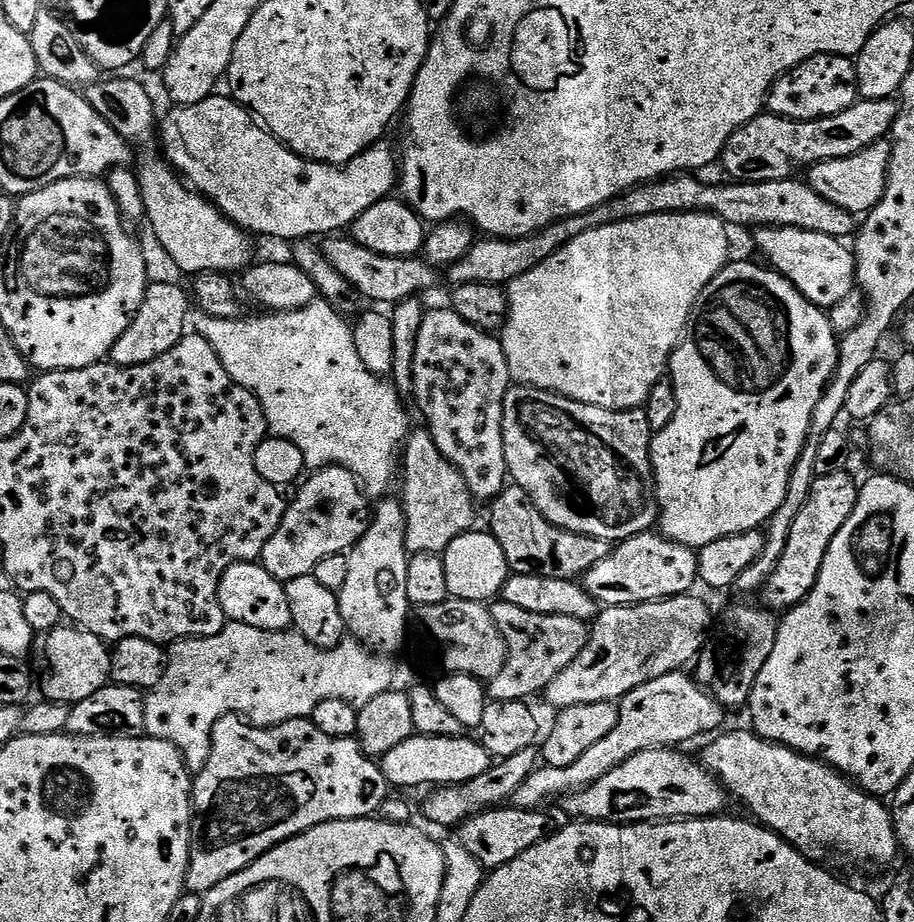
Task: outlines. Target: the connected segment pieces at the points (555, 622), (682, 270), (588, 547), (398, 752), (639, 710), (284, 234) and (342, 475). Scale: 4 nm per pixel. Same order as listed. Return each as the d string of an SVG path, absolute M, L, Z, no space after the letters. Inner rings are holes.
M496 602L491 605L493 622L496 624L496 629L499 630L502 638L508 647L508 657L502 666L502 674L498 674L498 678L494 678L490 682L490 696L492 700L522 700L527 701L528 696L539 697L546 686L550 686L550 682L554 682L554 678L558 678L558 674L562 674L562 670L566 670L566 666L570 666L570 662L574 662L574 658L578 658L578 654L582 654L582 646L586 646L588 641L589 625L583 620L575 620L574 618L566 618L565 616L551 616L550 614L530 614L526 610L522 610L518 606L510 606L503 602Z
M659 212L656 216L623 220L610 226L586 230L586 234L578 234L578 238L574 238L569 244L550 254L546 262L534 266L534 270L514 278L511 284L507 285L508 321L502 329L502 343L506 362L509 363L510 376L520 386L541 388L547 392L557 392L559 388L564 388L564 396L568 396L574 402L590 406L619 412L627 412L630 408L643 408L650 398L650 390L654 390L659 380L665 379L670 368L672 353L675 352L677 344L680 343L697 311L698 301L705 295L708 284L730 263L728 232L730 232L729 225L719 216L707 212Z
M515 486L504 490L490 501L488 524L492 536L498 538L502 554L506 554L509 573L518 576L541 576L579 581L591 568L608 557L609 541L583 536L554 526L535 508L526 490Z
M413 734L406 738L390 754L386 754L380 761L379 766L384 771L384 777L389 785L396 788L420 788L423 784L428 786L447 786L449 784L465 784L491 768L494 757L480 745L479 739L468 740L463 736L421 736Z
M684 670L671 672L662 678L654 678L654 682L638 686L619 701L618 707L618 722L614 730L610 730L610 734L602 738L602 742L590 746L590 750L586 750L586 754L582 754L582 758L578 758L578 762L570 766L537 767L514 793L511 803L517 808L536 810L555 796L567 798L574 792L582 792L594 782L598 782L598 778L606 778L606 774L622 766L622 762L634 758L634 754L642 754L651 748L675 749L677 746L684 746L680 744L702 735L703 732L715 733L715 728L726 716L726 709L715 700L712 693L697 684Z
M213 94L202 102L197 104L186 104L183 106L173 107L172 113L168 117L161 119L158 124L158 140L164 143L162 149L163 155L166 157L169 164L176 169L177 173L195 191L199 192L201 196L205 196L207 200L211 200L214 207L226 217L236 224L239 228L243 228L249 234L257 232L260 236L273 236L276 240L288 240L287 242L295 242L297 240L306 240L309 238L328 238L333 234L340 234L343 230L351 229L352 223L361 216L366 214L366 210L370 210L370 206L374 206L379 200L389 199L393 195L394 189L398 184L398 156L392 153L392 148L388 142L381 142L373 144L372 147L367 148L362 154L358 154L348 164L323 164L317 160L308 160L304 156L300 156L296 152L291 152L286 144L283 144L279 138L272 135L263 124L257 122L252 113L244 108L241 104L237 104L235 100L229 98L227 95Z
M335 466L321 468L313 471L299 488L300 493L293 500L291 497L278 530L274 530L274 538L266 542L259 558L262 567L281 582L313 575L322 558L347 553L364 537L370 523L369 501L350 470Z

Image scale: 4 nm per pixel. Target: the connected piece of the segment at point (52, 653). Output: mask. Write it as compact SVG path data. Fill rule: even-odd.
M61 626L37 635L34 640L35 656L34 676L38 681L39 691L40 688L44 691L42 696L45 700L53 700L59 704L73 706L86 698L90 698L90 694L98 694L98 690L107 688L112 678L112 653L109 645L79 626Z

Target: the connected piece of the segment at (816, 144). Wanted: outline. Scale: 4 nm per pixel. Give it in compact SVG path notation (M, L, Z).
M857 99L854 106L850 106L842 114L834 114L817 120L788 120L785 116L761 114L755 116L750 123L738 129L728 139L724 148L722 165L729 172L731 179L736 182L757 184L771 180L787 180L793 175L795 168L807 170L814 164L821 164L834 158L850 158L872 144L885 139L892 131L892 123L896 120L898 104L891 100L862 100Z

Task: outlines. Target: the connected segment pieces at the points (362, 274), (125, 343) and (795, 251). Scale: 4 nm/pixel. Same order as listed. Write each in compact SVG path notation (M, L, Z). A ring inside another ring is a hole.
M328 238L323 241L324 257L350 282L357 293L361 292L368 300L377 300L380 304L395 306L401 300L413 299L417 294L424 294L427 288L436 284L437 269L420 256L383 256L374 254L374 250L366 250L351 238Z
M149 283L148 293L144 295L142 306L138 310L138 314L133 318L132 325L122 334L122 338L118 338L118 342L114 342L110 353L111 363L117 364L125 368L126 366L142 366L146 362L154 362L154 358L162 358L162 354L166 354L166 350L174 350L174 346L178 346L178 342L185 336L187 326L190 324L190 316L188 320L188 302L190 306L189 293L183 292L176 284L156 284Z
M760 228L755 236L761 254L769 260L765 261L786 277L812 304L830 310L834 305L842 303L856 288L856 254L849 245L848 248L844 245L847 243L843 239L797 228Z

